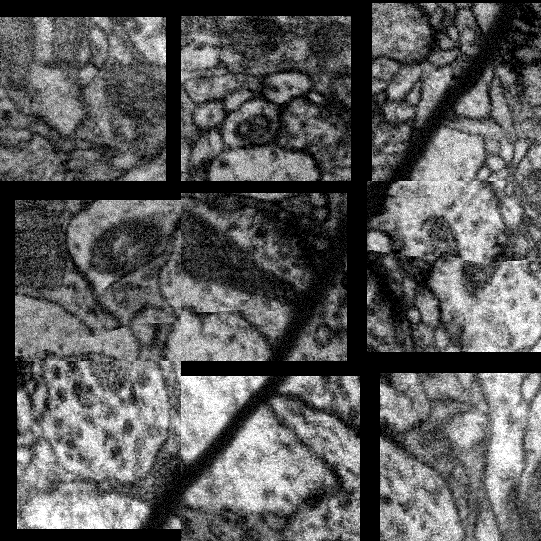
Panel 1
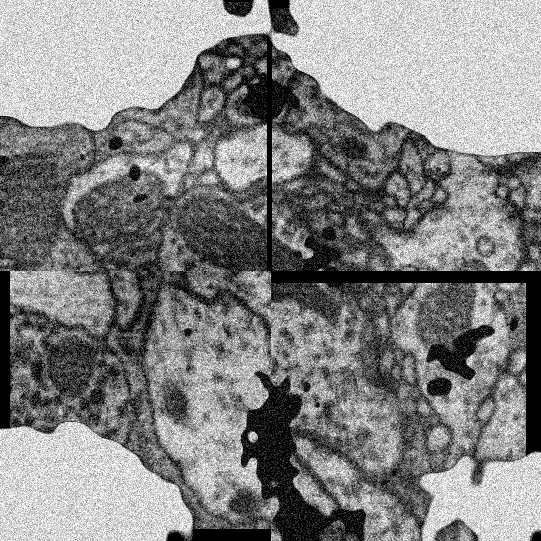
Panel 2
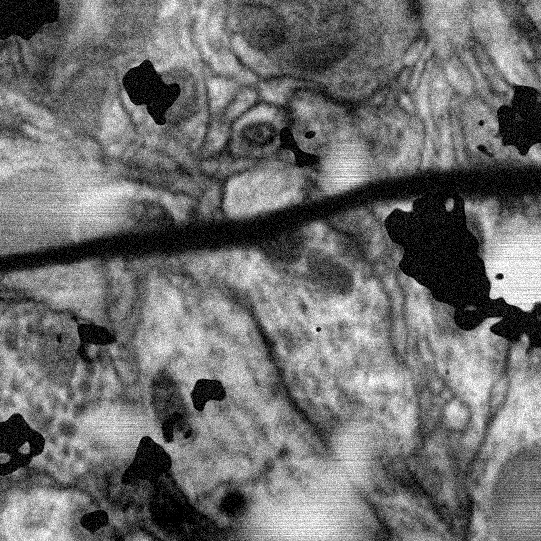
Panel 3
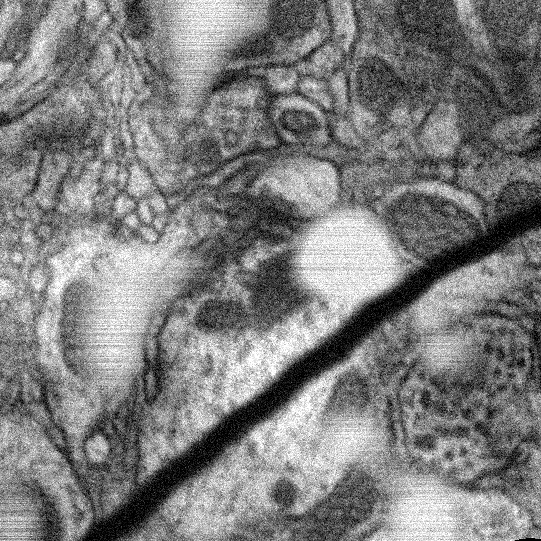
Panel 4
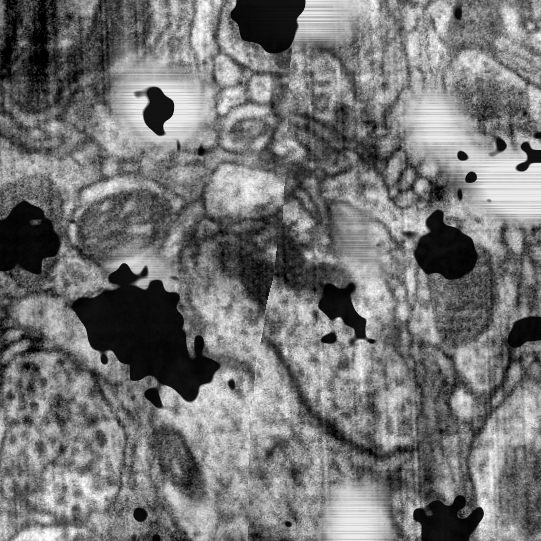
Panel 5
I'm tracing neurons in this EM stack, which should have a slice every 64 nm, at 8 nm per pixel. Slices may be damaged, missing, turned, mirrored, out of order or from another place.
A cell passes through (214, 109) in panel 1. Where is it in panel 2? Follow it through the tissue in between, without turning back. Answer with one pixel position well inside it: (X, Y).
(213, 101)

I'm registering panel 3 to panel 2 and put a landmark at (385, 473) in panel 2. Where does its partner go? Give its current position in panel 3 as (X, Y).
(398, 450)

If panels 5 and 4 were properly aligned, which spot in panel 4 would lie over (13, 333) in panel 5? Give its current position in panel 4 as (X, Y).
(514, 296)

